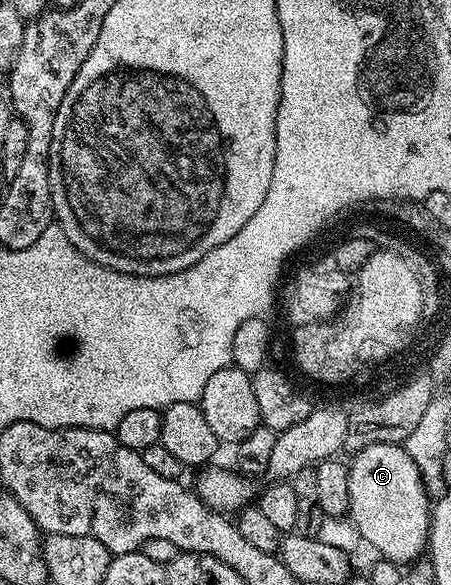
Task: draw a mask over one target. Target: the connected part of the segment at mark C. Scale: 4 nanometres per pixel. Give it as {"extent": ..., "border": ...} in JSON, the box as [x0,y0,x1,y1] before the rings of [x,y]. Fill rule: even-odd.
{"extent":[349,441,432,563],"border":[[[372,441],[358,450],[352,461],[349,461],[349,520],[359,532],[360,538],[367,541],[379,552],[380,558],[410,563],[420,560],[429,545],[431,531],[432,502],[427,496],[417,463],[409,459],[402,444],[390,445],[387,441]]]}

